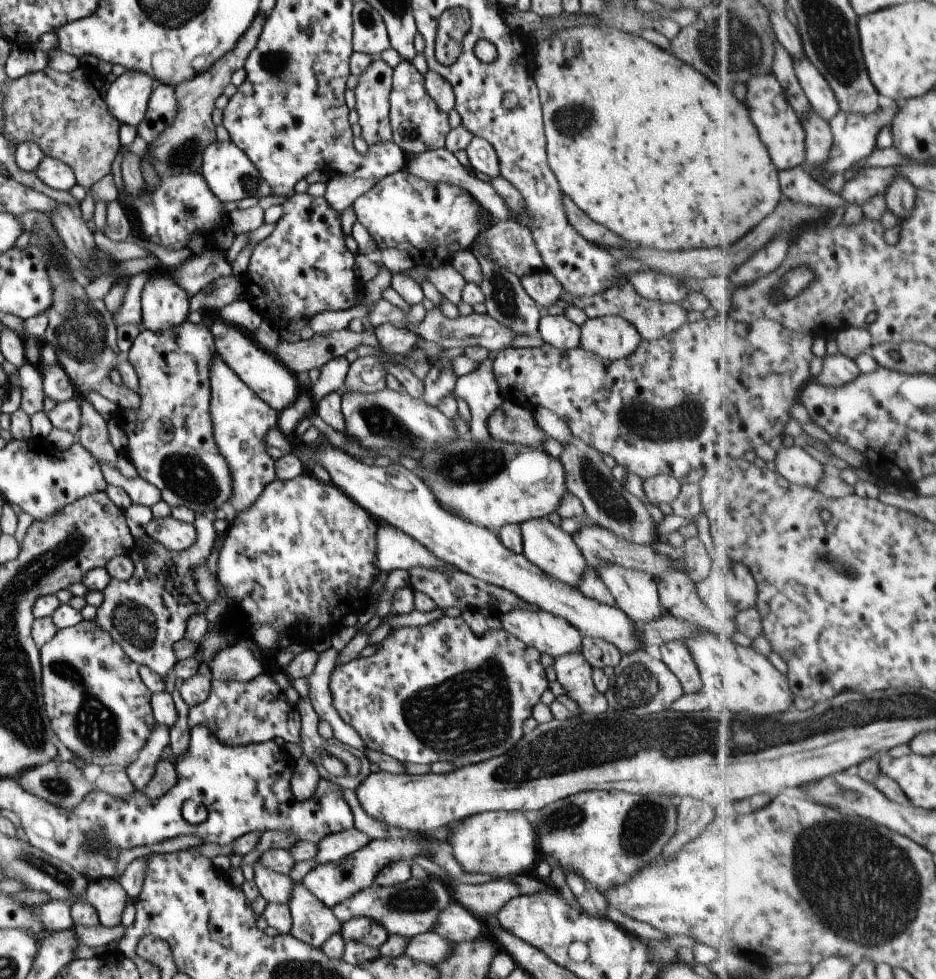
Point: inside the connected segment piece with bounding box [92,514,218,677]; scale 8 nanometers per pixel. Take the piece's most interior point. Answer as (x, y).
(147, 614)

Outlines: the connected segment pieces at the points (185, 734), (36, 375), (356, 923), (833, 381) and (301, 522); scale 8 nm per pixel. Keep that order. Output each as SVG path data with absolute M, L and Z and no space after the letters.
M176 688L174 692L171 692L174 699L176 712L178 712L178 720L176 724L169 728L169 745L172 750L171 762L176 764L178 756L184 756L186 750L188 750L188 744L190 744L191 728L188 726L188 714L189 706L182 700L180 696L179 688Z
M30 363L17 368L17 376L21 387L21 409L32 416L36 412L43 410L46 394L44 394L44 384L42 374L38 366Z
M364 917L346 921L342 924L341 933L344 942L354 940L354 942L363 942L376 949L379 949L389 937L384 926Z
M844 352L827 355L825 359L824 372L817 379L826 386L846 386L863 374L856 359Z
M304 472L288 481L281 481L276 479L271 484L268 484L262 494L256 498L256 502L240 512L233 520L233 523L228 526L225 539L221 545L220 554L218 554L218 580L222 590L226 592L226 596L231 601L233 606L236 606L239 612L247 613L254 616L254 624L263 624L261 626L272 626L276 632L285 632L293 641L306 643L306 649L313 649L316 643L330 640L332 635L341 625L343 617L350 611L356 610L350 605L350 598L348 594L354 590L363 591L367 595L371 592L373 584L378 580L380 572L376 568L376 532L378 532L379 523L376 519L364 510L361 506L356 504L355 500L348 498L344 492L340 492L336 486L320 482L313 477L309 472Z

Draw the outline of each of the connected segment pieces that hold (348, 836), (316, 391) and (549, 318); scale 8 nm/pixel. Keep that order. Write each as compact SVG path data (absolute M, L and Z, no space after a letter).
M356 827L352 828L352 830L329 834L317 844L318 852L314 859L317 865L336 862L341 858L350 856L356 850L360 850L370 840L364 832L356 829Z
M346 357L334 358L320 369L320 378L310 385L309 396L314 405L320 402L324 396L334 391L341 391L350 362Z
M542 315L539 333L544 343L558 350L572 350L580 347L580 326L564 315Z

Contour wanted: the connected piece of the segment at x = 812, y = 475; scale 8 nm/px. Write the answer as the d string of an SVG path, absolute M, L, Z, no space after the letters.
M797 443L791 448L780 448L778 452L776 469L791 480L792 484L814 488L820 486L826 468L802 445Z

